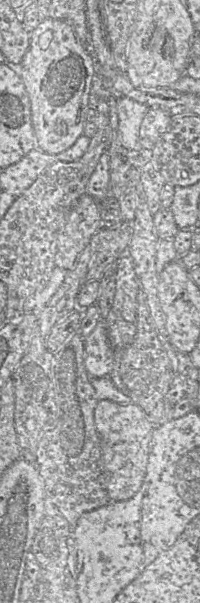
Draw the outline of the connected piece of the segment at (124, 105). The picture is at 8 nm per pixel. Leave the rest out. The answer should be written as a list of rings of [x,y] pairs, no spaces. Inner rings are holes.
[[[128,97],[117,98],[118,131],[122,144],[132,150],[141,150],[139,129],[150,108]]]

